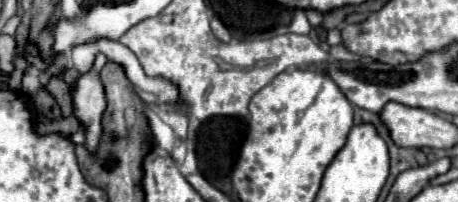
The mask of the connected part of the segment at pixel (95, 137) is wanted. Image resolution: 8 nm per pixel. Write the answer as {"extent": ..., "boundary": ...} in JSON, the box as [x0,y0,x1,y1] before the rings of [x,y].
{"extent":[71,53,107,151],"boundary":[[[99,53],[97,59],[95,59],[95,67],[93,67],[95,71],[81,75],[75,89],[71,89],[75,115],[79,117],[79,121],[83,125],[87,125],[87,143],[85,145],[87,145],[89,151],[95,151],[97,145],[99,145],[101,115],[103,115],[105,105],[107,105],[101,79],[97,75],[103,69],[105,63],[107,63],[107,57],[103,53]]]}

